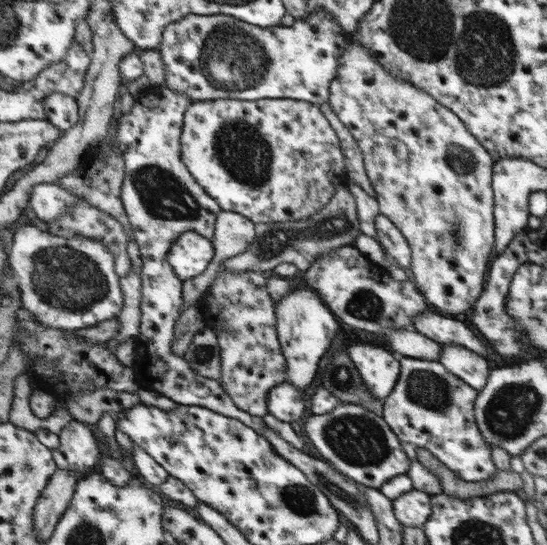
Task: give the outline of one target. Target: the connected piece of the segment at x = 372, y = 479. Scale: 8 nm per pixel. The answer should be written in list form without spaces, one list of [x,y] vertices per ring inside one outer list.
[[[340,402],[325,414],[312,414],[305,424],[305,432],[325,461],[359,485],[379,490],[397,475],[407,474],[411,468],[412,460],[384,417],[361,405]]]

